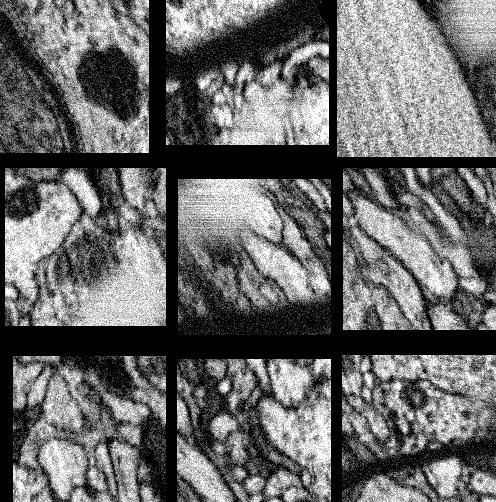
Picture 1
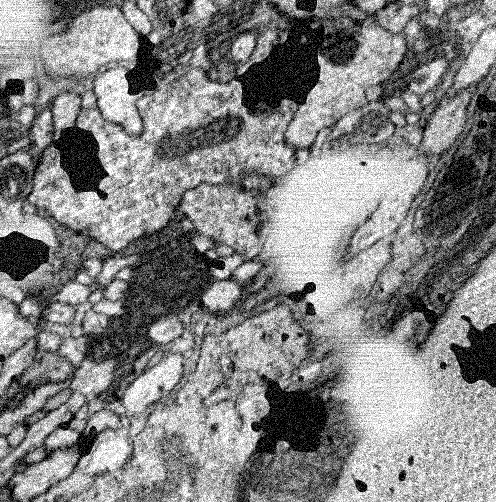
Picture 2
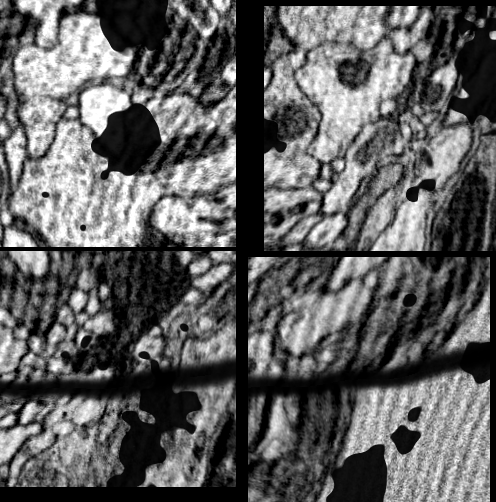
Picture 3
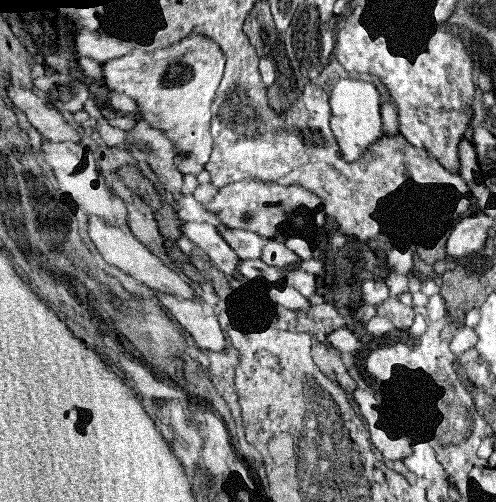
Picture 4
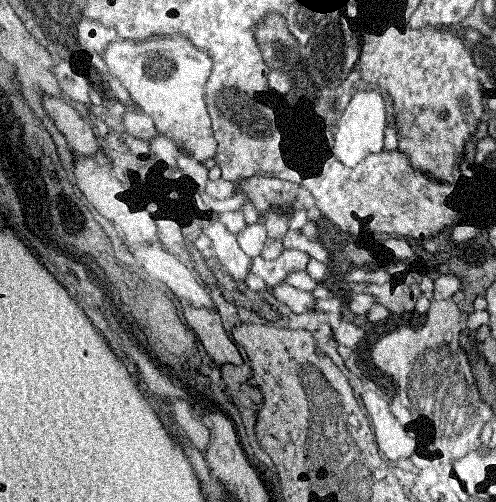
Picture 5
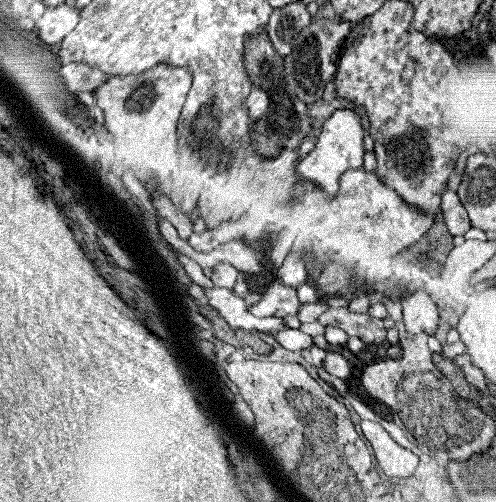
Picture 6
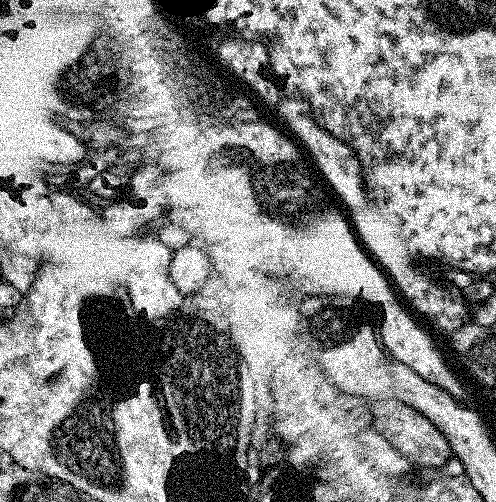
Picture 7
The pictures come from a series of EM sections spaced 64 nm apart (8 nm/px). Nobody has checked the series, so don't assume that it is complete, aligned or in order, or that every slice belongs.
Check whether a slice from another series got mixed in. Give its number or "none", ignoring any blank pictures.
7

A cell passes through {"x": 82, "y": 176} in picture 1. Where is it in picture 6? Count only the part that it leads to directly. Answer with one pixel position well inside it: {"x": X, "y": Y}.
{"x": 258, "y": 102}

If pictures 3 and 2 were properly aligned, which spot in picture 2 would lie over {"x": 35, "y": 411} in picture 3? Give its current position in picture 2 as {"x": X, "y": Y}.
{"x": 54, "y": 450}

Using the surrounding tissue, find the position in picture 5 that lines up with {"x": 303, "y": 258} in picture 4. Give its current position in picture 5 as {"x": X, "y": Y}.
{"x": 295, "y": 250}

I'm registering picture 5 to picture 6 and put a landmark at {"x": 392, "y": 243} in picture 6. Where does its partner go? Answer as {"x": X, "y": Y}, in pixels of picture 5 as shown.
{"x": 430, "y": 226}

